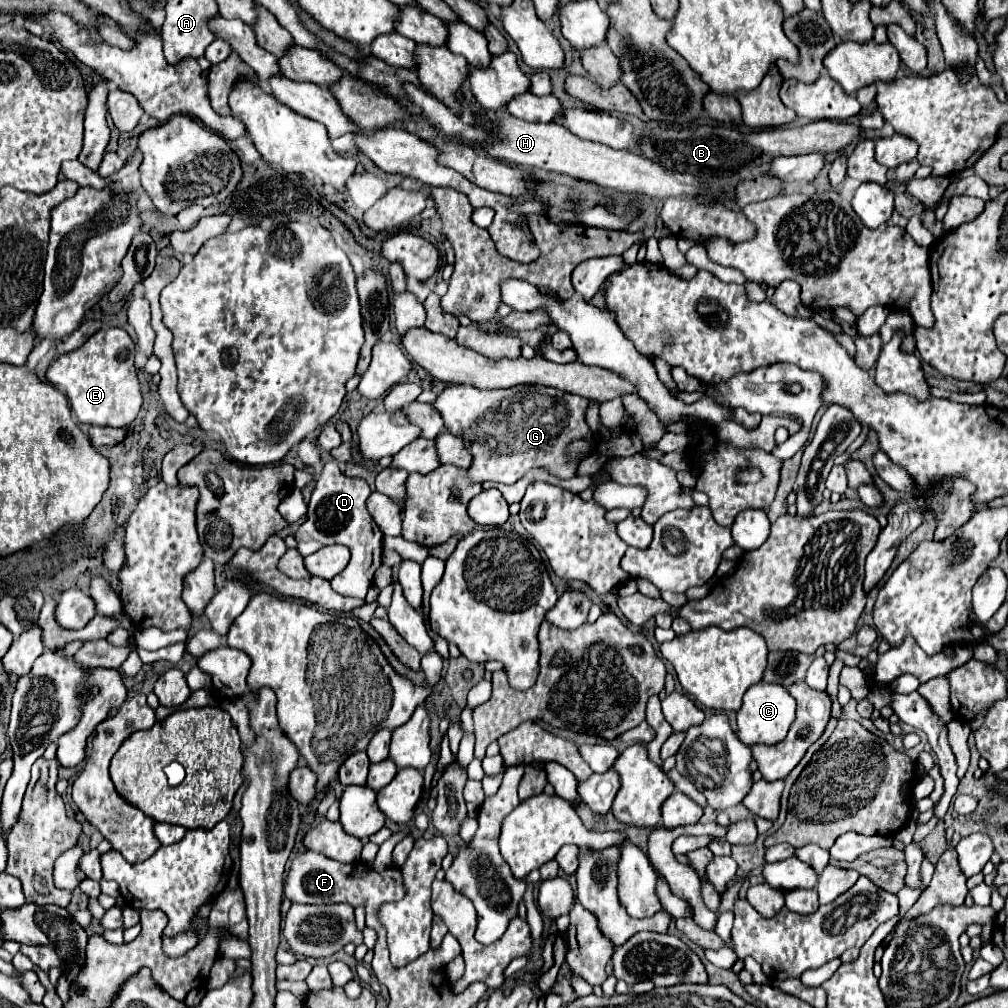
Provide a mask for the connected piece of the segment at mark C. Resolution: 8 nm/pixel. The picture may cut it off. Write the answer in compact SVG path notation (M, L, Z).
M756 683L752 685L746 695L744 695L744 705L738 711L738 739L752 747L758 743L764 745L776 745L784 741L792 721L794 721L794 711L796 711L796 701L794 697L782 687L782 685L770 685L770 683Z

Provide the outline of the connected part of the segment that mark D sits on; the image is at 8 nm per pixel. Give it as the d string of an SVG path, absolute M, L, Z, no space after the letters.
M336 459L328 461L320 477L316 479L316 487L308 503L306 521L300 525L298 533L294 535L298 541L300 555L310 555L312 547L324 547L332 543L346 545L352 553L352 559L348 567L332 579L332 589L340 595L360 597L360 599L366 597L374 581L374 573L382 565L382 537L384 535L366 509L368 495L370 495L370 487L362 477L348 477L340 471Z

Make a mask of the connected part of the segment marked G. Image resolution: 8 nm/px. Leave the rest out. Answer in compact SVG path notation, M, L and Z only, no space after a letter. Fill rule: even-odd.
M452 385L446 387L432 405L444 417L446 431L464 437L474 455L468 473L472 481L516 483L532 467L546 467L560 479L572 479L586 455L582 453L570 459L566 453L568 445L576 439L596 441L594 431L586 423L590 401L554 387L516 385L510 389L486 391L472 385Z

